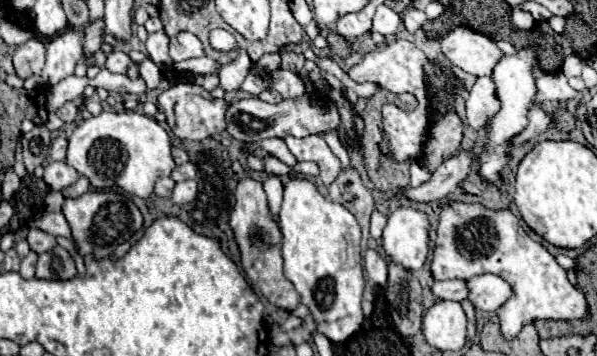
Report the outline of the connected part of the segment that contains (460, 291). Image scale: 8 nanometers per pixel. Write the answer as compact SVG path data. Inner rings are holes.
M443 280L443 282L435 282L431 288L433 296L437 296L439 300L465 300L467 298L467 286L463 280Z

